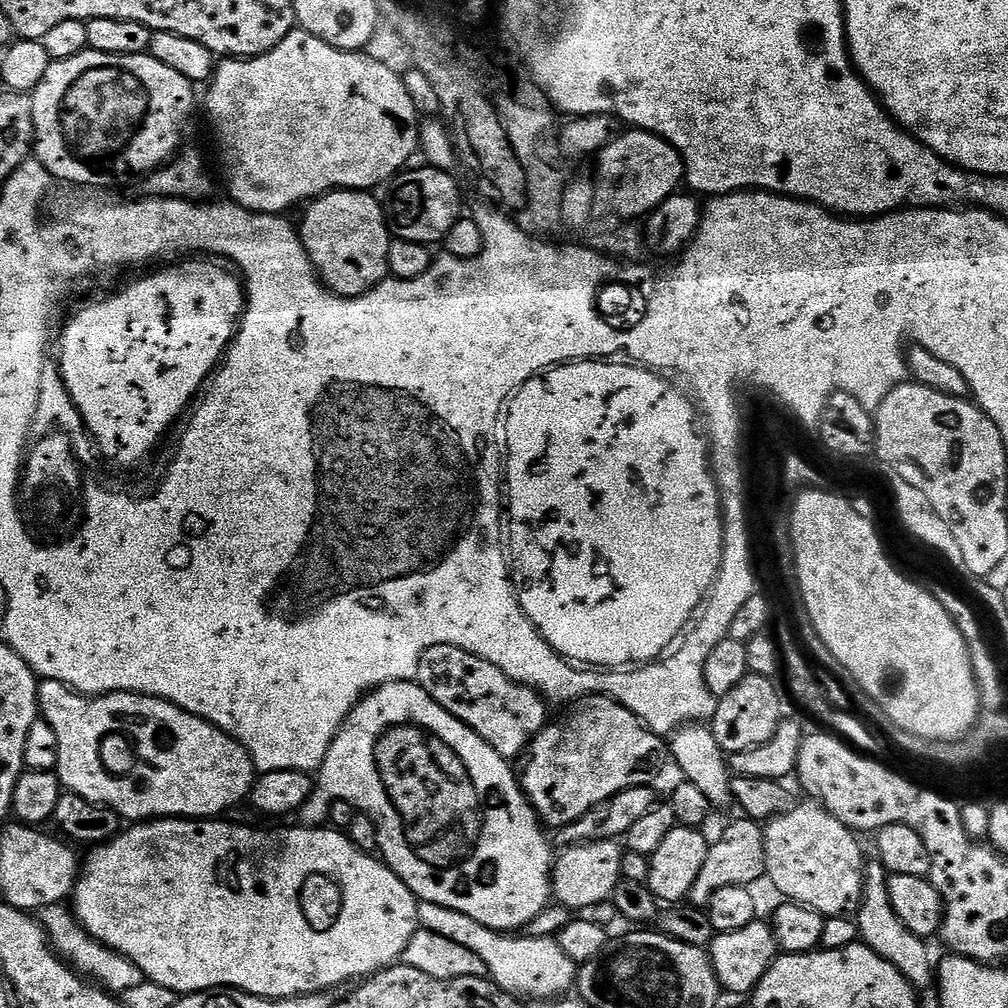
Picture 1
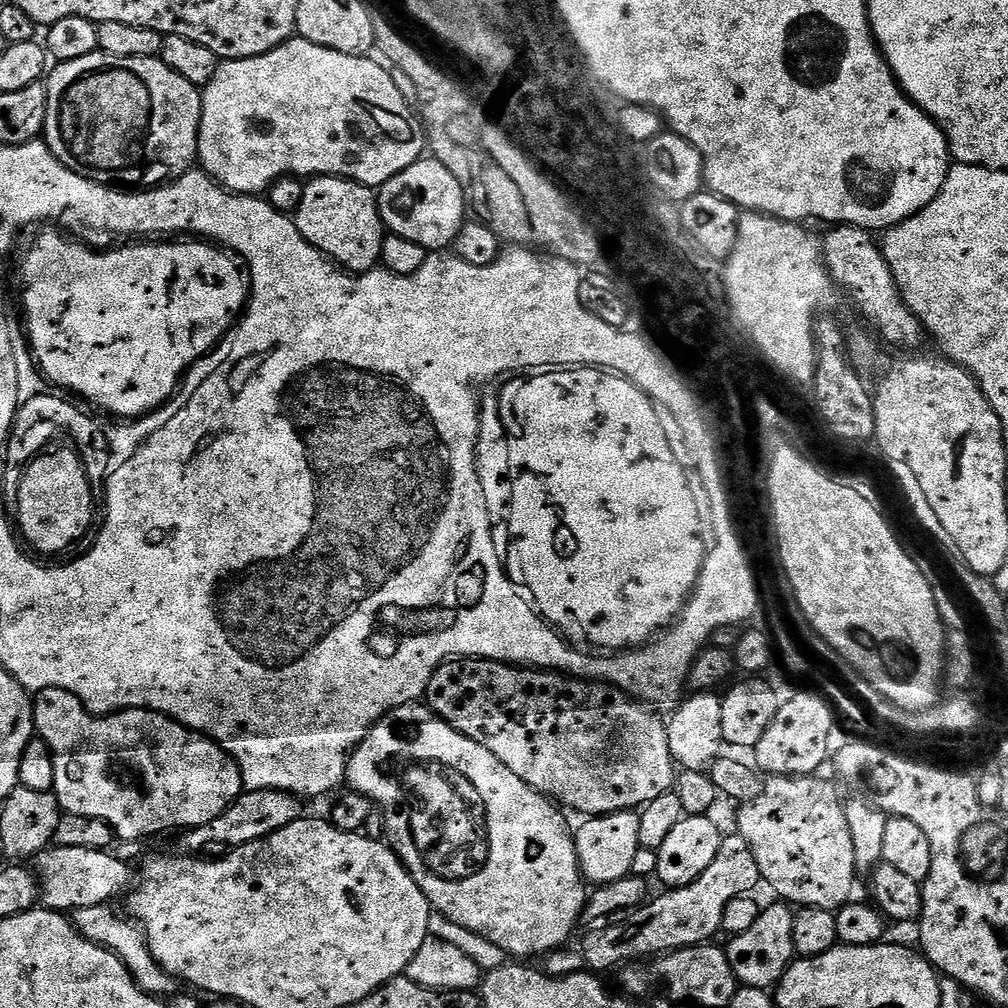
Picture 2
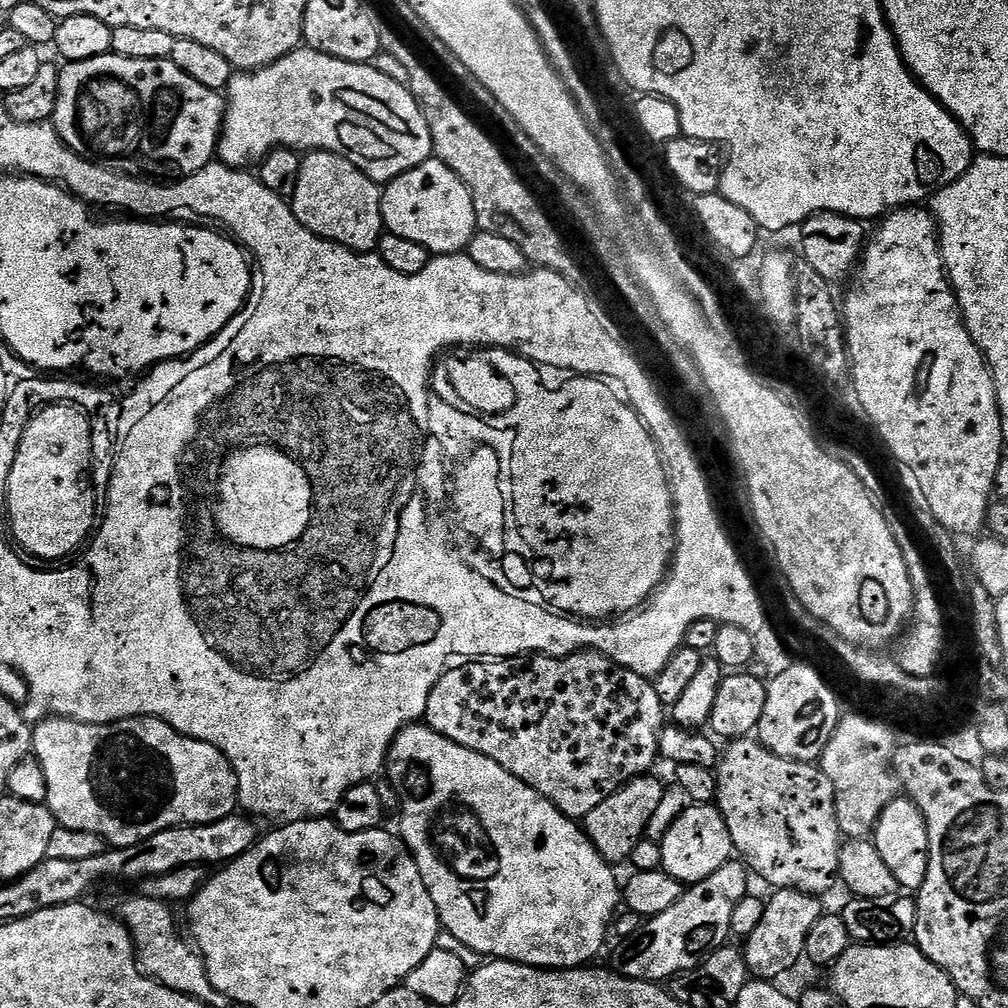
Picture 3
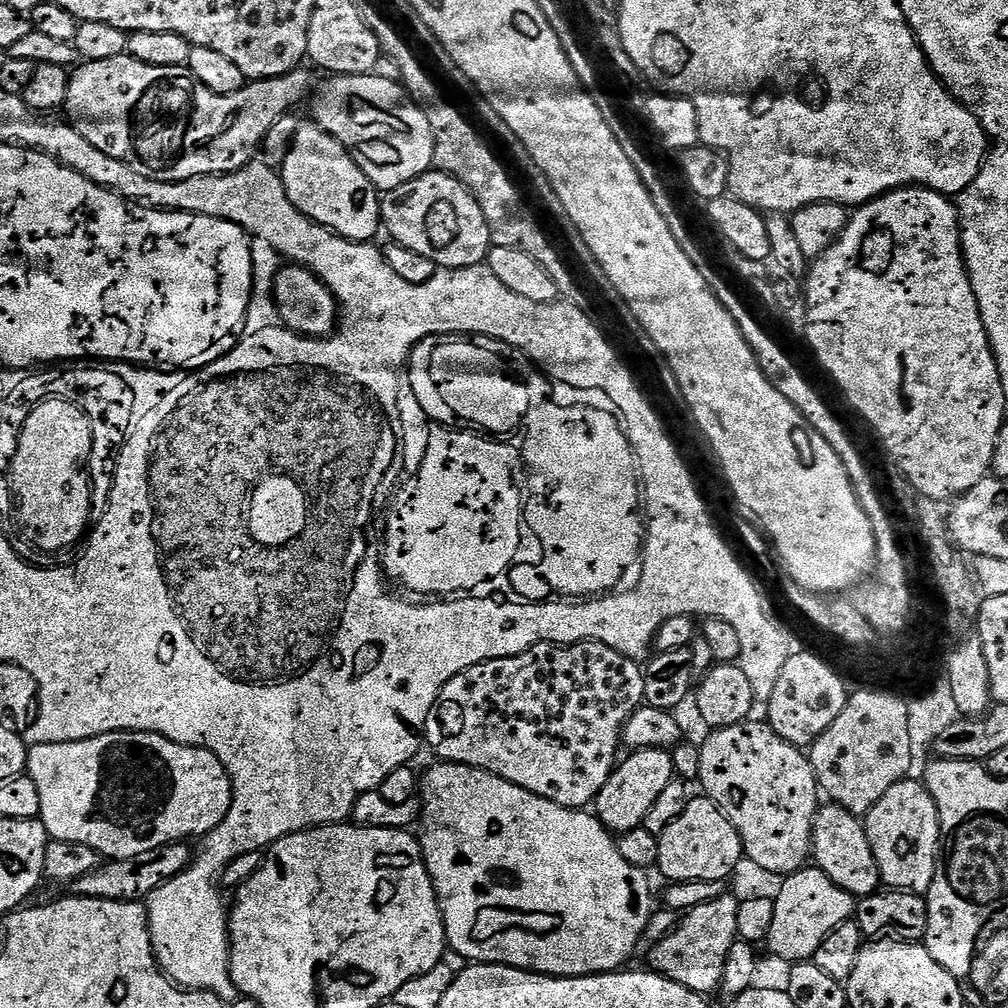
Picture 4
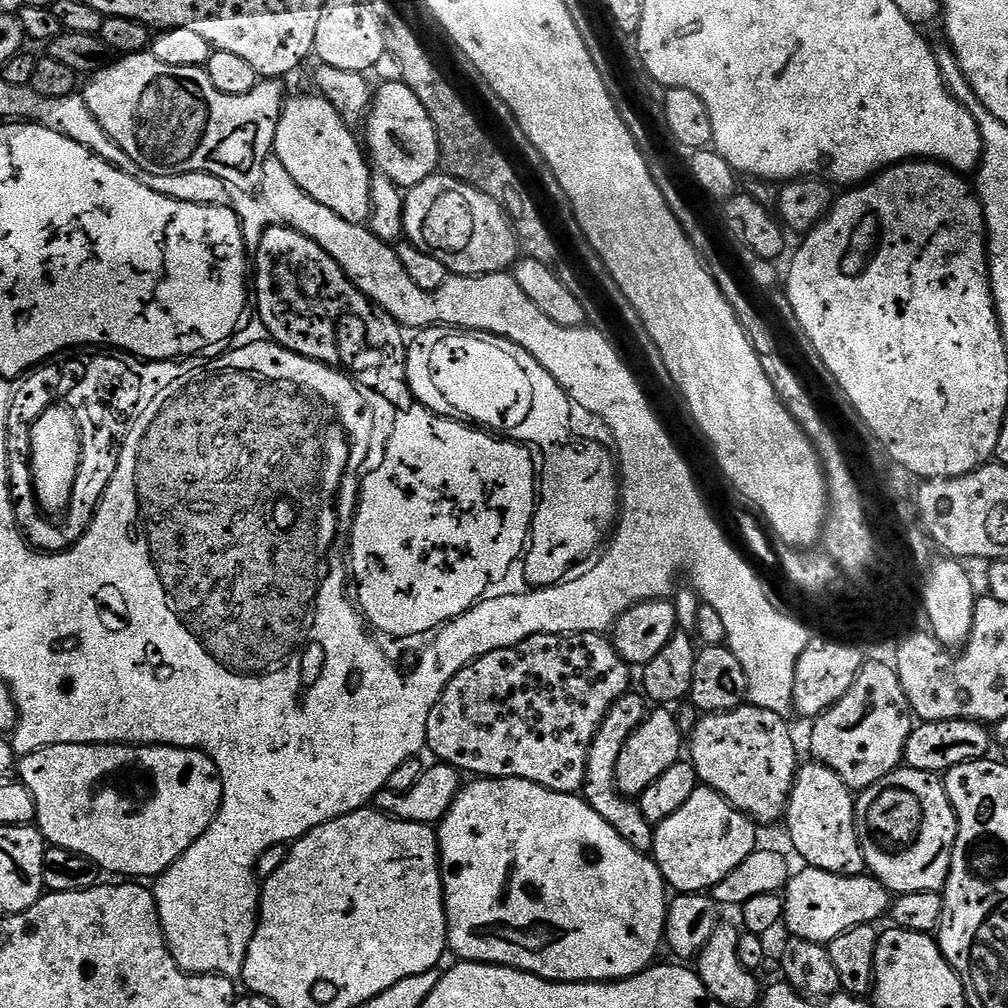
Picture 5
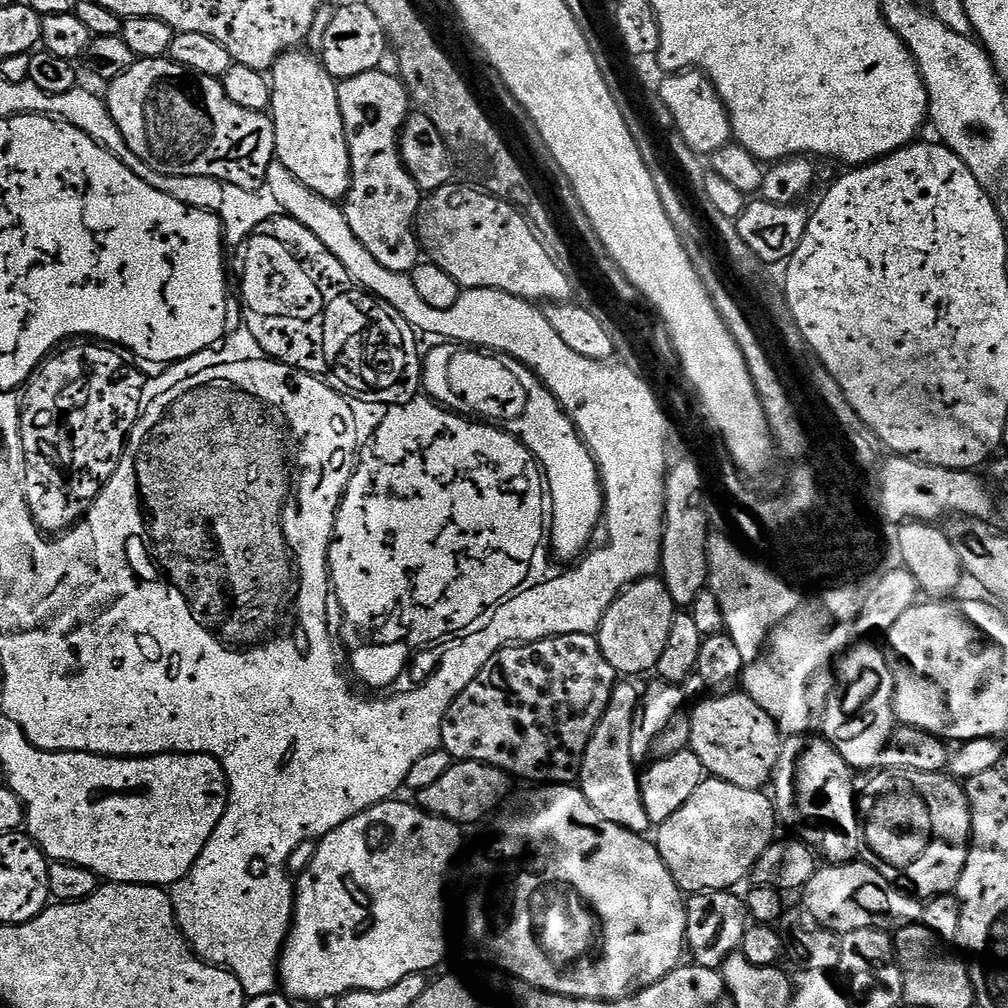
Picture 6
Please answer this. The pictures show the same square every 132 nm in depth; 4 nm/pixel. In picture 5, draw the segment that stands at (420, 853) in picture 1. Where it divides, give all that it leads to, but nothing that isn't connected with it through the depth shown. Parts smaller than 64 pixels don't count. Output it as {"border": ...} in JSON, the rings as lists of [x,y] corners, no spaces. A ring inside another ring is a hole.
{"border":[[[476,778],[471,781],[473,784],[465,783],[460,789],[460,793],[454,798],[450,810],[444,815],[444,819],[438,825],[438,839],[440,842],[440,877],[444,883],[444,913],[448,919],[448,948],[456,951],[460,955],[459,959],[464,962],[473,964],[498,964],[505,968],[516,968],[519,972],[531,972],[533,976],[540,976],[543,980],[555,980],[566,984],[583,984],[585,982],[611,982],[613,980],[625,980],[631,976],[636,976],[649,967],[650,960],[644,956],[636,956],[643,950],[644,944],[650,947],[661,947],[664,944],[664,923],[668,917],[668,906],[670,903],[670,892],[664,883],[664,875],[660,873],[660,867],[657,866],[651,855],[634,850],[606,818],[602,818],[591,806],[588,805],[587,799],[570,792],[555,792],[549,788],[538,786],[529,780],[519,780],[518,778],[506,778],[498,780],[495,778]]]}

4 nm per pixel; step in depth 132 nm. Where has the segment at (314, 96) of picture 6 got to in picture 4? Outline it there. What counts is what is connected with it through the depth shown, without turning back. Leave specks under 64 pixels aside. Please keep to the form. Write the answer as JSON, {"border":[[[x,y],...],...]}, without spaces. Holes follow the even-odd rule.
{"border":[[[307,122],[296,132],[296,137],[292,140],[292,145],[288,148],[288,153],[284,156],[284,172],[282,168],[282,179],[284,189],[290,198],[290,202],[303,216],[308,216],[316,224],[321,224],[324,228],[336,232],[347,240],[358,240],[361,242],[372,242],[377,238],[376,231],[381,231],[382,221],[380,219],[381,193],[366,178],[366,174],[354,162],[352,155],[323,128],[318,127],[315,122]]]}

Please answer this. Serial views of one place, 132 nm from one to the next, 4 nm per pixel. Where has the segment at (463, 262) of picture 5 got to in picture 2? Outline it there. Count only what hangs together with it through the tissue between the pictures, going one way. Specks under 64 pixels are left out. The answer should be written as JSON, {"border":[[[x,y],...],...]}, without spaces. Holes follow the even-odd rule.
{"border":[[[435,158],[416,160],[406,170],[394,174],[394,178],[380,185],[378,203],[382,222],[391,235],[410,238],[410,242],[418,242],[418,246],[429,250],[444,250],[451,246],[466,219],[466,201],[458,178],[454,178],[454,174],[450,174],[450,170],[446,170],[446,166]]]}

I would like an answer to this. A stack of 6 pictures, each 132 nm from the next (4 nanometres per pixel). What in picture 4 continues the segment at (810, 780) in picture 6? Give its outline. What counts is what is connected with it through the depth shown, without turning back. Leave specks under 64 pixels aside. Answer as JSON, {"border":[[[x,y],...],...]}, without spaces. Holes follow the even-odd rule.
{"border":[[[828,802],[817,811],[816,820],[812,824],[812,856],[815,867],[823,870],[830,882],[850,895],[863,898],[881,891],[878,862],[874,858],[874,850],[870,850],[861,817],[850,814],[842,806]]]}

